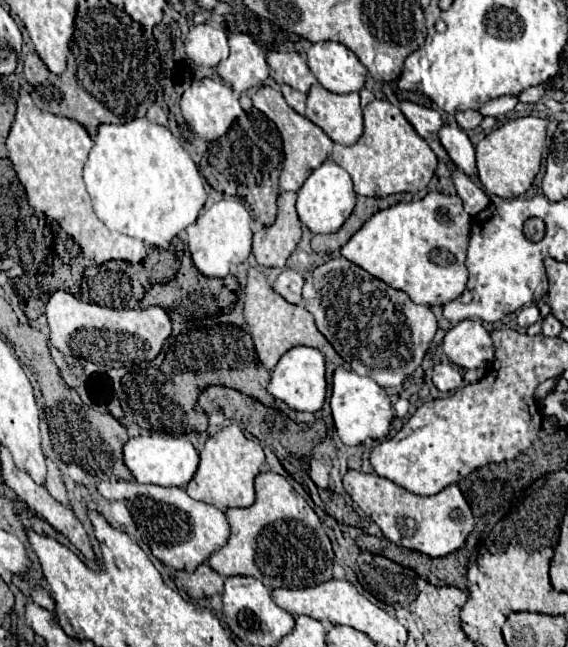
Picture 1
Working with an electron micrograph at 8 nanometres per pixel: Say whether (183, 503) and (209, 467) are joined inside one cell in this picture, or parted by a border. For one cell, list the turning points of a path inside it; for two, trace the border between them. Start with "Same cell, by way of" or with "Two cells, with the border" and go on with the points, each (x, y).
Two cells, with the border (184, 488), (192, 499), (209, 503), (220, 509), (220, 511), (225, 512)

